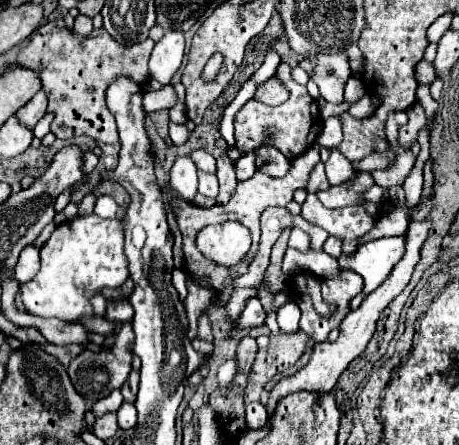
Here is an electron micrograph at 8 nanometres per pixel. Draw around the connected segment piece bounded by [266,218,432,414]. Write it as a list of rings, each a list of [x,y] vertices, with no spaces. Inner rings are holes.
[[[426,218],[426,220],[412,220],[412,222],[410,222],[408,232],[406,232],[406,252],[404,252],[402,260],[392,268],[390,276],[380,284],[380,288],[376,288],[372,294],[368,294],[356,310],[352,310],[352,312],[346,314],[346,318],[344,318],[342,324],[340,324],[340,336],[338,336],[336,342],[316,342],[316,344],[314,344],[314,350],[312,350],[312,356],[310,356],[310,362],[308,362],[302,370],[298,370],[294,376],[282,378],[282,380],[272,388],[270,400],[268,400],[268,404],[266,404],[266,406],[268,406],[268,414],[272,414],[276,402],[278,402],[282,396],[290,394],[290,392],[316,390],[316,392],[322,394],[322,392],[332,390],[332,388],[336,386],[338,376],[346,370],[346,366],[348,366],[354,358],[358,358],[358,356],[364,352],[368,340],[372,338],[372,334],[374,334],[374,330],[376,330],[376,320],[378,320],[380,312],[382,312],[382,310],[390,304],[390,300],[394,300],[394,298],[406,288],[406,284],[410,282],[412,272],[414,272],[414,268],[416,268],[416,264],[418,264],[418,260],[420,260],[420,248],[422,248],[422,244],[424,244],[426,238],[428,238],[430,228],[432,228],[432,220],[430,220],[430,218]]]

